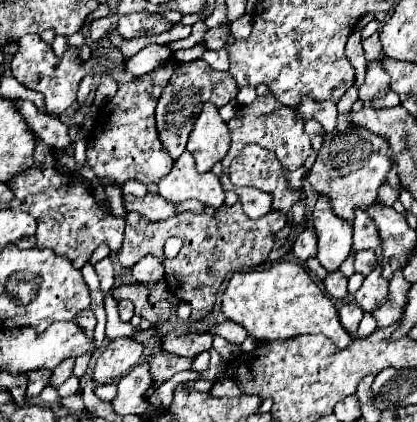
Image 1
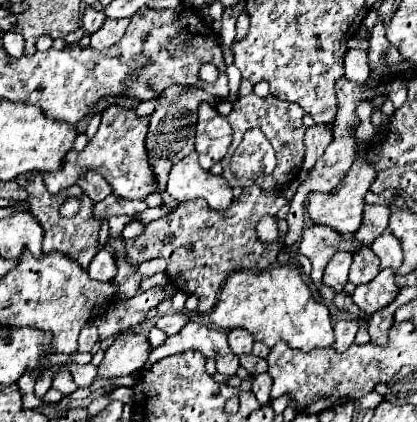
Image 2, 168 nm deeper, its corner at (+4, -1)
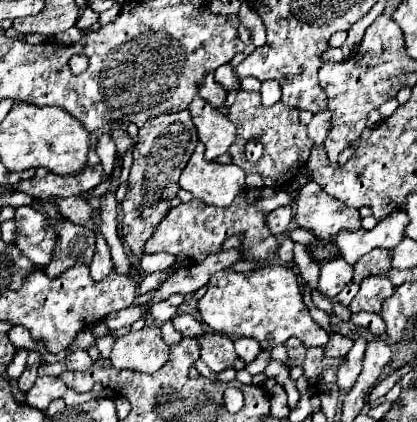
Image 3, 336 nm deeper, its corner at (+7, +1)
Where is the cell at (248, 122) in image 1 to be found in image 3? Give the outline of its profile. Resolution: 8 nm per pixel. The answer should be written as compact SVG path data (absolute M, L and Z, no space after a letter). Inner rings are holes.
M240 90L236 102L228 108L227 115L236 124L236 128L238 128L236 130L236 140L230 146L230 150L228 150L232 154L232 164L244 168L246 174L262 172L262 178L264 178L266 186L284 186L292 178L296 178L298 166L292 166L290 160L298 157L294 164L299 164L300 168L302 168L304 162L308 160L310 150L312 150L312 140L306 134L306 126L302 126L298 122L298 110L296 108L288 108L282 102L266 108L266 106L260 104L260 94L258 92L244 92L244 90ZM252 136L258 136L264 142L264 156L256 164L246 162L246 158L244 158L244 142L248 138L252 138Z

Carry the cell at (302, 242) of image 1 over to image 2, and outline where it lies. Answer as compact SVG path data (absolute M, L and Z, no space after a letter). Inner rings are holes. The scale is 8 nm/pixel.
M315 224L303 232L303 236L299 240L299 252L311 260L311 264L313 264L311 282L317 288L321 286L321 276L325 272L327 262L339 250L357 254L361 250L361 244L353 236L343 236L329 226L317 226Z

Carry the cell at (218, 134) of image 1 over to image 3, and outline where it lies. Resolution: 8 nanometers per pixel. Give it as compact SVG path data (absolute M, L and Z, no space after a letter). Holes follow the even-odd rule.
M194 98L188 106L194 126L198 130L198 140L206 146L204 158L206 160L216 160L220 154L228 152L230 144L234 142L236 126L222 114L220 110L212 108L208 102L202 98Z

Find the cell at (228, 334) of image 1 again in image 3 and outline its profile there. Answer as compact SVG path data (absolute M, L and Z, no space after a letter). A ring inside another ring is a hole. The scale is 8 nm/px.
M236 338L234 346L236 346L236 354L244 362L252 362L260 352L260 344L256 340L252 340L252 338Z

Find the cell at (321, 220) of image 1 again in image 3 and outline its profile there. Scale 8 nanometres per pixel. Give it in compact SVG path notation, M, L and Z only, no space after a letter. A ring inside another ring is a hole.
M330 260L322 264L322 272L320 272L320 282L318 282L318 290L328 296L334 298L336 294L340 294L340 290L352 282L352 266L346 260Z

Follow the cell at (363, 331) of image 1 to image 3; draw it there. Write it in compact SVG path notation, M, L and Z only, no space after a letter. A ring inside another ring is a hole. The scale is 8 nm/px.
M358 338L346 356L346 364L340 366L340 370L338 370L338 382L336 384L338 384L342 394L350 392L352 386L356 384L356 378L360 374L360 362L364 356L364 346L366 346L366 338Z

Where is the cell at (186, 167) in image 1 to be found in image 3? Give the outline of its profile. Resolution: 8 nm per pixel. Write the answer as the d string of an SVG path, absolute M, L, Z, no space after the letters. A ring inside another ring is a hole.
M198 142L186 168L180 174L180 188L208 206L230 206L244 188L244 170L234 164L218 164L204 160L204 144Z

